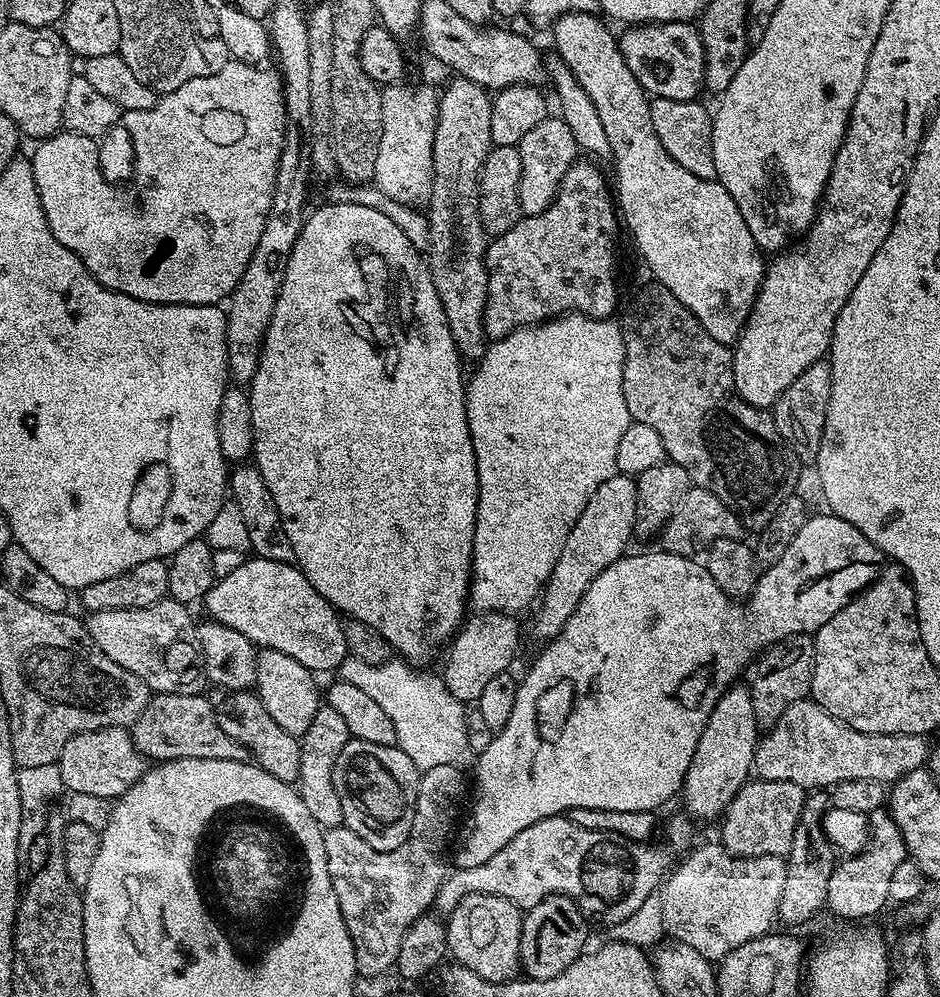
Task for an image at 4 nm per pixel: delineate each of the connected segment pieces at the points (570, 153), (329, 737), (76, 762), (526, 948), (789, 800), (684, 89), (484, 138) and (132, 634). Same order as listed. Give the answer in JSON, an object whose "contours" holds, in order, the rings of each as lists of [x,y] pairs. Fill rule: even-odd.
{"contours":[[[[552,114],[548,119],[538,122],[534,130],[526,133],[526,138],[522,138],[518,147],[522,158],[522,178],[518,184],[520,211],[526,216],[542,214],[542,210],[546,210],[554,202],[566,170],[570,170],[570,166],[576,163],[577,144],[570,126],[559,115]]],[[[321,706],[318,714],[314,714],[314,722],[299,737],[302,762],[298,765],[296,784],[302,802],[306,802],[306,810],[314,817],[320,827],[327,830],[343,825],[342,802],[338,802],[338,790],[334,790],[334,762],[338,762],[338,754],[342,754],[342,746],[349,742],[346,721],[334,710]]],[[[99,728],[79,732],[66,746],[62,746],[59,761],[62,782],[68,792],[94,794],[98,798],[115,801],[146,770],[146,757],[132,745],[132,733],[127,728]]],[[[547,896],[538,906],[524,912],[522,942],[520,943],[520,967],[523,975],[530,980],[554,978],[566,970],[586,951],[589,921],[584,919],[582,910],[569,896]]],[[[749,779],[734,794],[722,817],[719,843],[732,856],[787,857],[790,842],[794,842],[794,829],[804,809],[806,790],[794,782]]],[[[695,23],[631,25],[624,32],[618,38],[622,58],[646,93],[654,98],[674,98],[675,101],[692,100],[700,94],[704,82],[705,50]]],[[[452,78],[448,89],[439,93],[439,98],[434,130],[432,189],[426,201],[430,226],[426,263],[456,349],[465,361],[476,362],[486,351],[484,311],[488,297],[488,271],[484,254],[490,240],[480,217],[480,171],[494,147],[490,138],[492,96],[474,82]]],[[[165,598],[154,602],[154,606],[98,610],[87,617],[86,627],[98,650],[110,662],[118,662],[122,670],[142,678],[153,693],[199,696],[210,681],[202,667],[200,645],[196,643],[197,621],[188,612],[191,612],[189,605]]]]}

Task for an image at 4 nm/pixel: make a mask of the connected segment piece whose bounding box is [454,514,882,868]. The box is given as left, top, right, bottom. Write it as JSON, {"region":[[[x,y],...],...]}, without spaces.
{"region":[[[825,514],[825,516],[809,515],[807,522],[794,534],[794,542],[786,546],[786,554],[778,558],[776,564],[769,564],[761,571],[760,578],[756,582],[756,589],[752,595],[743,602],[737,602],[733,597],[727,596],[710,578],[707,567],[699,564],[699,559],[691,556],[679,556],[663,550],[656,552],[640,552],[637,556],[625,554],[618,562],[606,566],[594,582],[586,590],[586,594],[580,602],[574,614],[566,618],[562,630],[553,640],[547,641],[544,648],[536,656],[536,661],[528,668],[528,673],[516,685],[516,697],[514,698],[514,710],[510,713],[510,719],[506,726],[502,726],[500,732],[495,733],[486,746],[475,757],[476,760],[476,797],[472,800],[472,813],[460,832],[460,841],[455,841],[456,868],[469,868],[470,866],[482,866],[482,862],[490,862],[514,834],[522,834],[526,826],[534,826],[534,822],[542,822],[542,818],[559,816],[571,813],[574,808],[597,808],[598,810],[642,810],[652,812],[660,808],[672,795],[679,793],[684,787],[686,770],[690,770],[690,762],[694,758],[694,750],[698,750],[698,738],[702,738],[702,730],[718,702],[718,698],[727,688],[733,687],[740,676],[740,671],[747,669],[753,663],[757,654],[775,646],[779,640],[785,640],[791,636],[806,636],[814,634],[842,606],[849,604],[859,592],[864,591],[877,576],[881,575],[880,560],[882,553],[862,530],[858,530],[856,524],[846,522],[840,516]]]}

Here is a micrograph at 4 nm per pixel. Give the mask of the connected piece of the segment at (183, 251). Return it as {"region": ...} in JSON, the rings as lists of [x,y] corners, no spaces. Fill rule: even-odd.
{"region":[[[229,59],[216,71],[194,78],[190,82],[182,82],[178,90],[165,92],[157,99],[150,110],[130,110],[122,116],[122,128],[127,134],[136,136],[136,149],[140,151],[140,172],[146,174],[146,182],[150,182],[152,193],[144,207],[144,212],[130,210],[124,200],[116,196],[116,192],[104,188],[100,184],[100,176],[96,176],[96,156],[92,156],[92,147],[97,141],[91,136],[83,136],[77,132],[63,130],[54,136],[41,140],[30,153],[34,182],[38,186],[38,194],[42,198],[42,210],[46,214],[46,222],[50,222],[50,230],[66,250],[70,250],[90,270],[90,274],[102,286],[115,292],[126,294],[130,298],[138,298],[151,304],[203,304],[219,305],[231,297],[238,286],[246,266],[250,262],[250,254],[254,254],[254,246],[258,246],[258,238],[262,238],[262,226],[266,226],[266,214],[270,210],[270,202],[274,198],[274,180],[278,174],[278,158],[284,145],[284,89],[282,80],[275,71],[263,72],[263,67],[255,64],[244,64],[241,60]]]}

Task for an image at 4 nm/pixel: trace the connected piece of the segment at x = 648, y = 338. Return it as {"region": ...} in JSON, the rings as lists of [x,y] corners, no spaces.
{"region":[[[648,282],[645,288],[637,290],[636,297],[629,302],[628,308],[629,312],[624,317],[619,317],[618,320],[624,343],[622,394],[626,398],[626,410],[630,410],[635,423],[650,426],[656,431],[658,438],[662,438],[665,457],[671,463],[682,466],[682,470],[686,470],[689,481],[695,487],[710,490],[710,494],[717,496],[724,505],[735,512],[745,529],[759,530],[764,528],[766,522],[770,522],[770,518],[774,518],[774,514],[778,514],[778,506],[782,506],[782,502],[786,502],[786,498],[797,491],[796,483],[799,482],[800,471],[802,471],[802,465],[792,453],[792,448],[784,441],[782,434],[778,434],[778,426],[772,421],[771,411],[750,406],[736,393],[734,378],[732,377],[732,348],[710,338],[710,334],[706,334],[706,330],[700,325],[698,318],[694,318],[694,314],[690,314],[690,310],[686,310],[686,306],[682,306],[682,302],[678,302],[678,298],[674,298],[674,294],[670,294],[670,290],[666,290],[666,286]]]}

